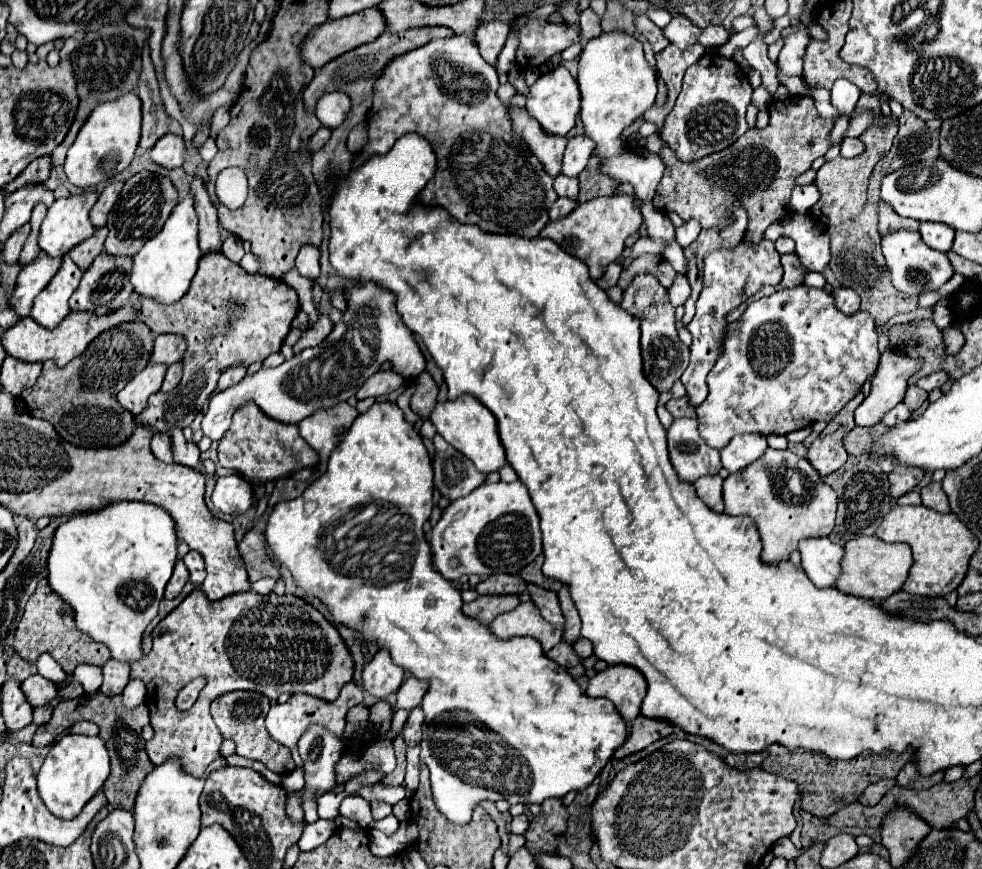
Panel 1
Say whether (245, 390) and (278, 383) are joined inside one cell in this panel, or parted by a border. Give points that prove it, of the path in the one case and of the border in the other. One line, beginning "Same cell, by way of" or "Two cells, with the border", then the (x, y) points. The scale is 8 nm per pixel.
Same cell, by way of (261, 381)

